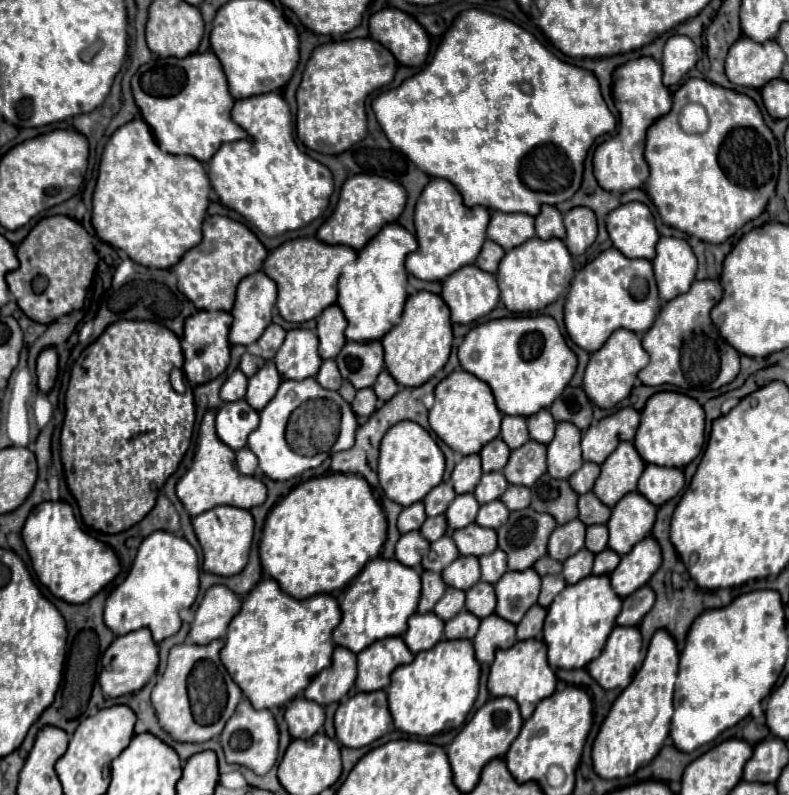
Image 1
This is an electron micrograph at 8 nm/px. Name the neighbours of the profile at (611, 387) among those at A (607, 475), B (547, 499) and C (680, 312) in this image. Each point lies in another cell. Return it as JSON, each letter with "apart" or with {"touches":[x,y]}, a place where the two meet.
{"A":"apart","B":"apart","C":{"touches":[648,358]}}

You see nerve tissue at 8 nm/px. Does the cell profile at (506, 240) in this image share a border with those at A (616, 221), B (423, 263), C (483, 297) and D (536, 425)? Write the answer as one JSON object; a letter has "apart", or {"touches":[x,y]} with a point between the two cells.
{"A":"apart","B":{"touches":[487,224]},"C":"apart","D":"apart"}

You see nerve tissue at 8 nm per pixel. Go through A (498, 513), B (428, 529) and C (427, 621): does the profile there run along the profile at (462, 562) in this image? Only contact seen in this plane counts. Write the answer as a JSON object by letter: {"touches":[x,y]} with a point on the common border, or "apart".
{"A":"apart","B":"apart","C":"apart"}

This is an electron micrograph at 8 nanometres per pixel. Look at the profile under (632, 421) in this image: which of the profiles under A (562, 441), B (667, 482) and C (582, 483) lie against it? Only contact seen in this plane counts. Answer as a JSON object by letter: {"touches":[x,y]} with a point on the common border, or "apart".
{"A":{"touches":[581,448]},"B":"apart","C":{"touches":[593,462]}}

